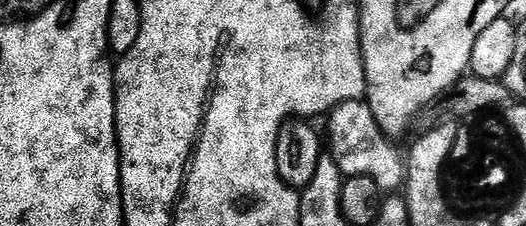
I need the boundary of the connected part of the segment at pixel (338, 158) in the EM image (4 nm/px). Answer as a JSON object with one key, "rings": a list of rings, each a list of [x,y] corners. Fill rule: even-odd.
{"rings":[[[366,100],[346,101],[330,110],[327,121],[327,133],[325,129],[325,145],[331,148],[330,160],[334,168],[344,178],[368,177],[377,183],[381,191],[395,191],[405,181],[405,161],[394,149],[392,142],[386,133],[375,122],[375,116]]]}

